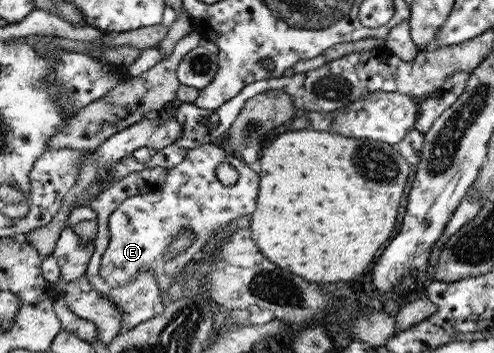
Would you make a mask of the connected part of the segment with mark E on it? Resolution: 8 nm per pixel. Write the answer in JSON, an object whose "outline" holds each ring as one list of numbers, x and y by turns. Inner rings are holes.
{"outline":[[221,143,206,144,187,152,187,155,168,170,165,181,155,191,127,197,109,216,109,243,99,275,111,287,121,287,133,281,140,273,150,272,157,281,161,297,175,284,185,289,185,270,203,246,218,232,224,235,235,226,238,217,251,215,257,203,259,177,255,171],[228,163,239,172,235,185,225,185,217,179,217,166],[186,228,194,233,194,240,178,256,171,257,172,241],[151,270,151,271,150,271]]}

